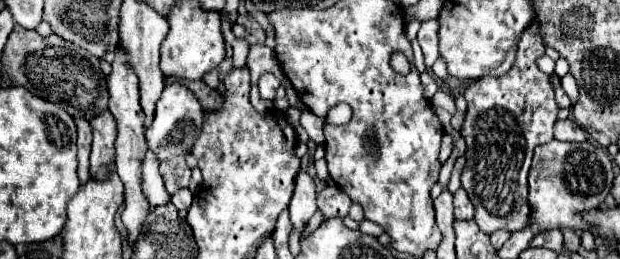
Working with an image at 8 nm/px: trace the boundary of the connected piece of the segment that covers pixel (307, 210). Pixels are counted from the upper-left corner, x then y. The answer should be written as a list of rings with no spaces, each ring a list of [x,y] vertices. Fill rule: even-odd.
[[[299,171],[295,177],[295,191],[289,203],[289,213],[291,213],[291,223],[293,227],[301,229],[317,211],[317,201],[315,201],[315,181],[307,171]]]

